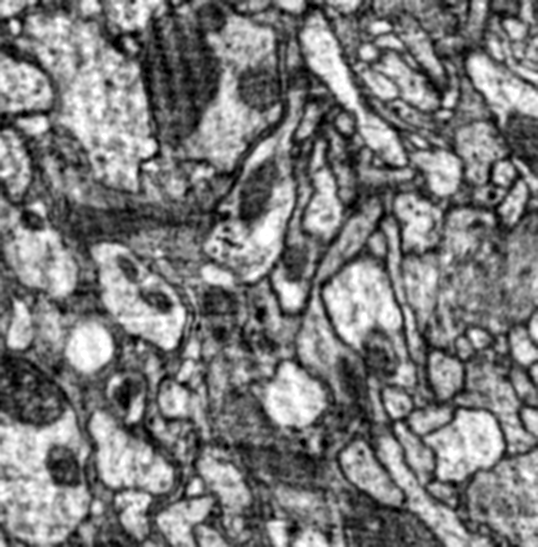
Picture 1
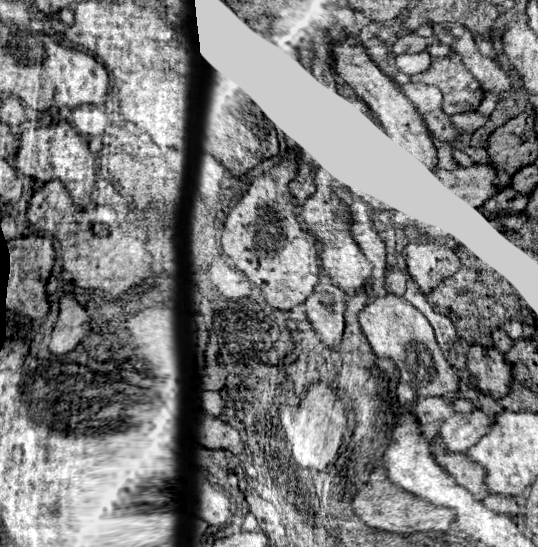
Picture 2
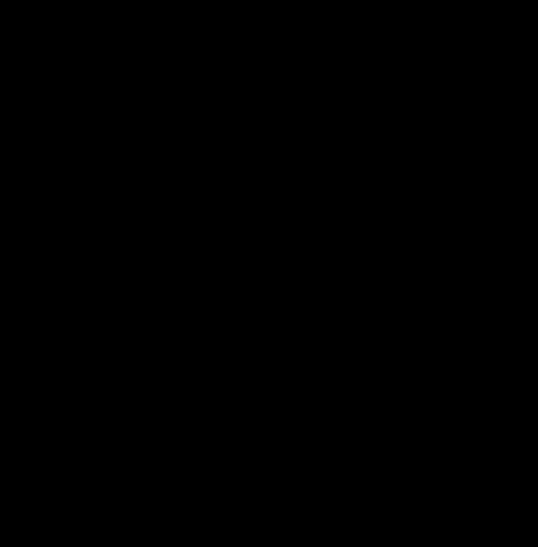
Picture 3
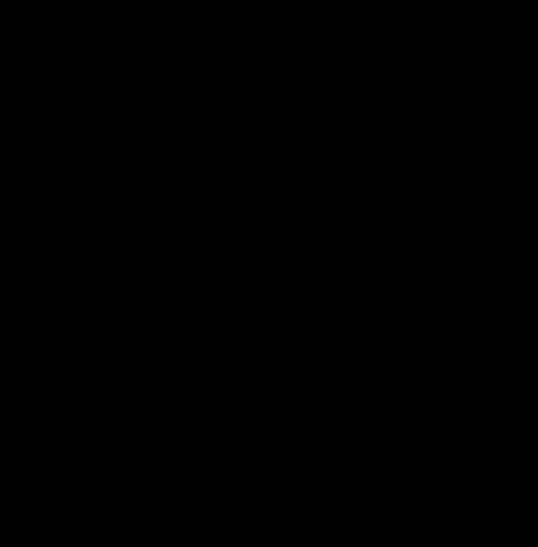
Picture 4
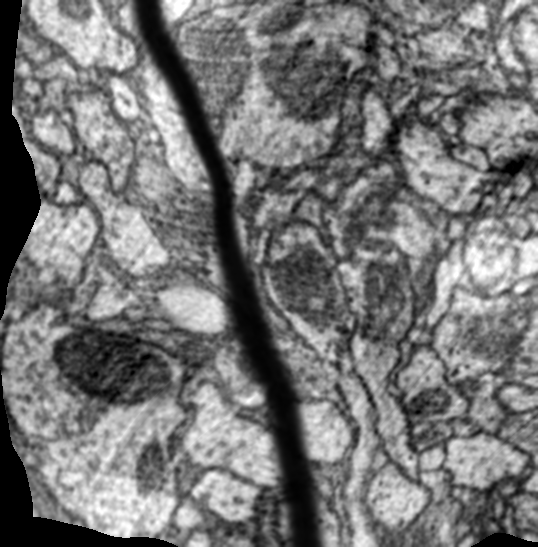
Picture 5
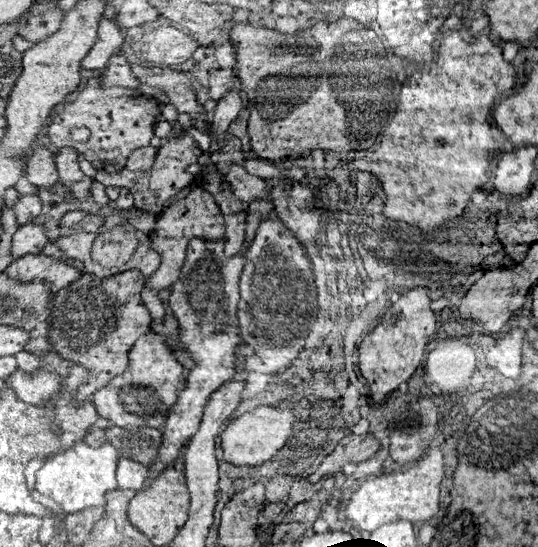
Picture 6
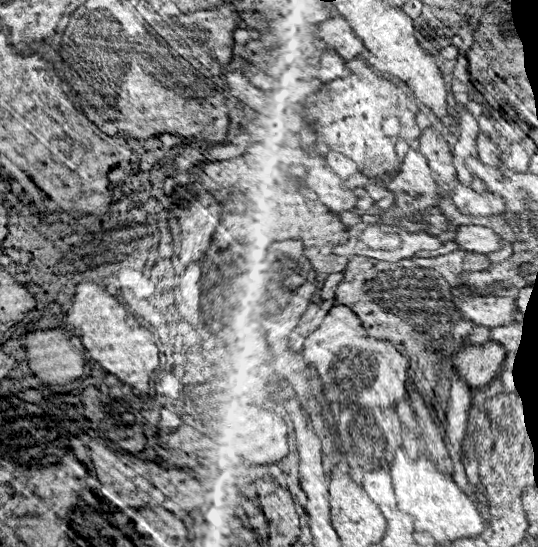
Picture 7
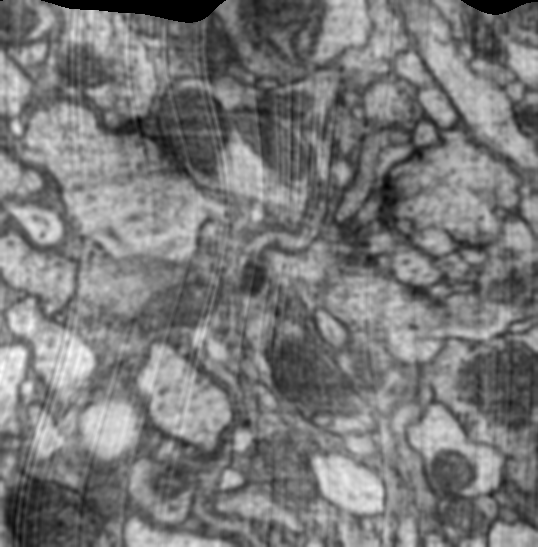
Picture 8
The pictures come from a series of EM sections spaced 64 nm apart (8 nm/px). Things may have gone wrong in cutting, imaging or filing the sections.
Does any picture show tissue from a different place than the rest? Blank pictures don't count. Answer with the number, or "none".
none

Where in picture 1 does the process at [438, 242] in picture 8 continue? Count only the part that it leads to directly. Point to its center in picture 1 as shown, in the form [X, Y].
[383, 89]

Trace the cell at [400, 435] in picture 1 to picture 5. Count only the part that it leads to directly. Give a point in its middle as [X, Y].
[430, 541]

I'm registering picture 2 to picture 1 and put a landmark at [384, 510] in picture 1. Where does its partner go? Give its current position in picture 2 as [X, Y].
[418, 540]

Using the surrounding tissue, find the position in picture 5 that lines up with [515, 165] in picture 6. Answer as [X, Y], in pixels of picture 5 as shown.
[122, 87]

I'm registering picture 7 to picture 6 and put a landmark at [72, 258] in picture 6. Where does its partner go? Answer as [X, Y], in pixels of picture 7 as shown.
[426, 249]

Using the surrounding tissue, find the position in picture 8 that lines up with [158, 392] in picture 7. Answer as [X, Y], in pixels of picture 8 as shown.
[226, 450]

